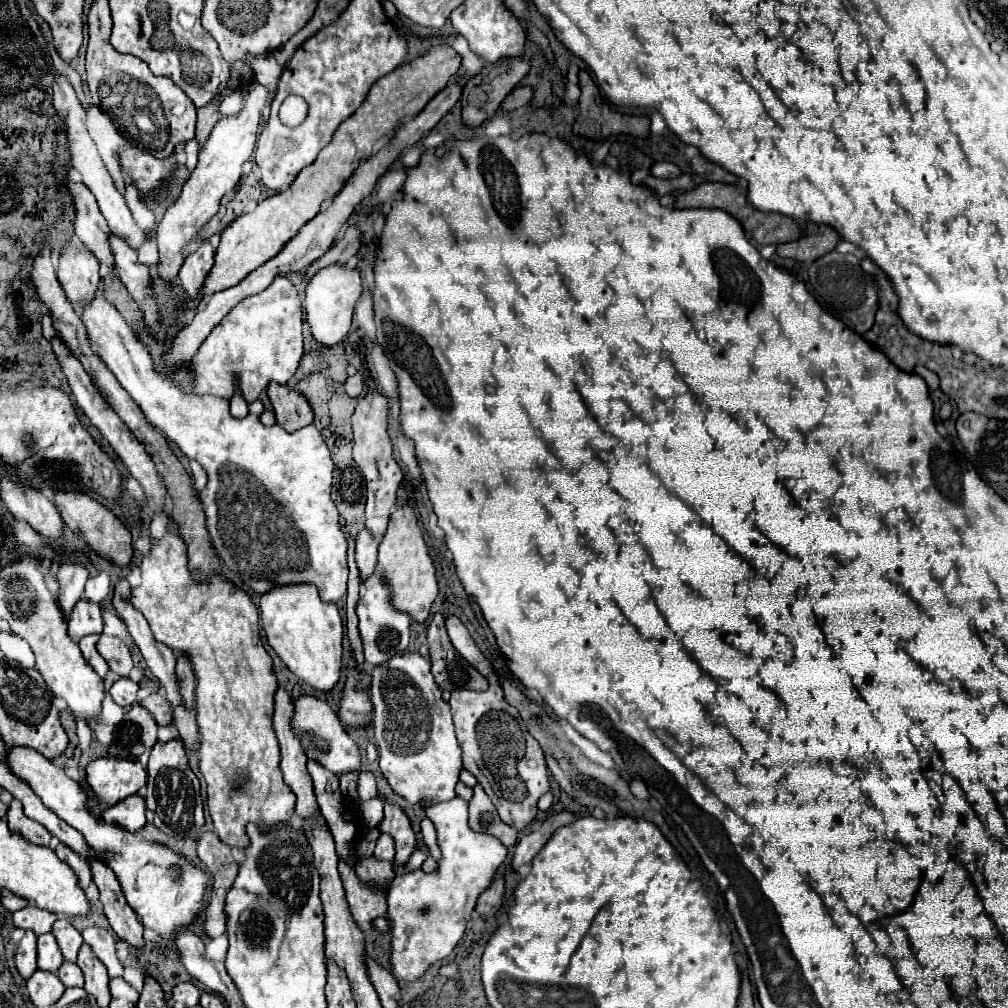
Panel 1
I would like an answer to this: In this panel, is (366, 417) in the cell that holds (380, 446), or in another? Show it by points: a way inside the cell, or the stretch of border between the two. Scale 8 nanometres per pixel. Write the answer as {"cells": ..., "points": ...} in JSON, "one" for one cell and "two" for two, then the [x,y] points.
{"cells":"one","points":[[367,434]]}

